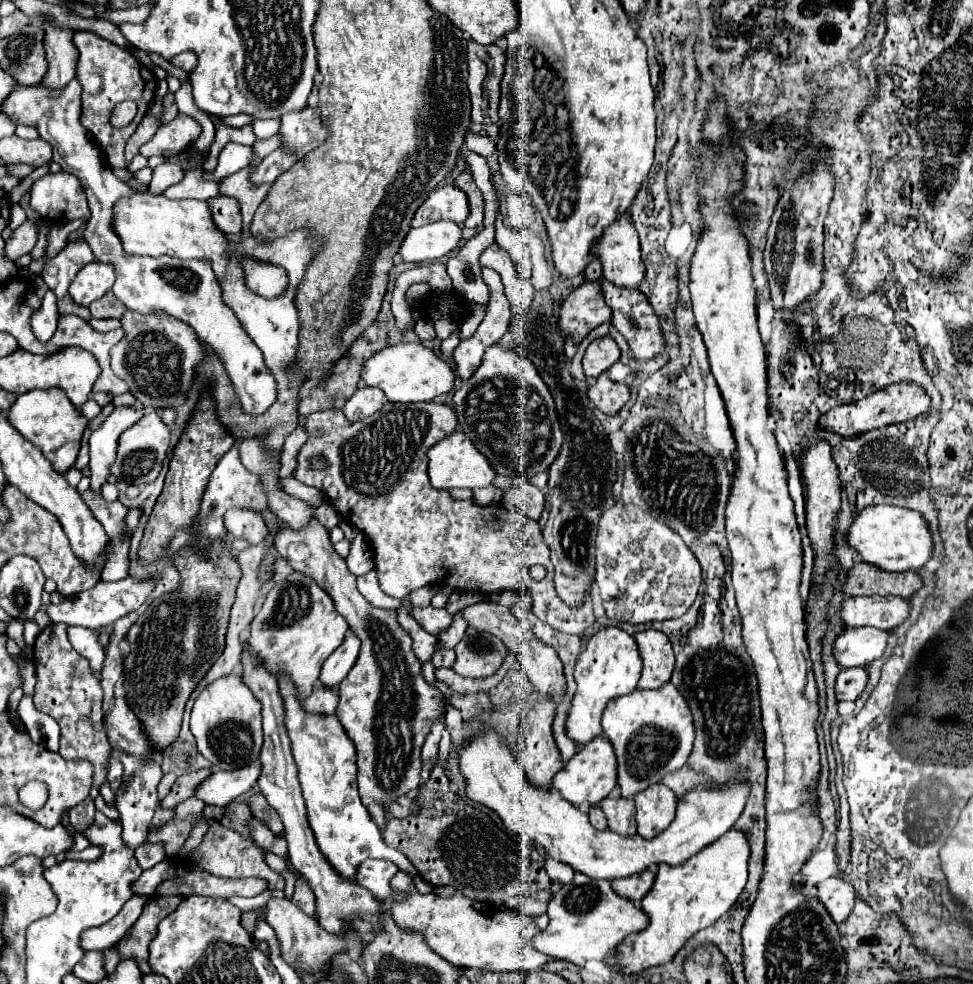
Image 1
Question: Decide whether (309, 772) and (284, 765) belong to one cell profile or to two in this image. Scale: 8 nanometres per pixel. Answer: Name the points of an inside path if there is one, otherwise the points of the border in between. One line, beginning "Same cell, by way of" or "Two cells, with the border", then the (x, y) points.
Two cells, with the border (279, 686), (285, 704), (285, 723), (287, 724), (291, 749), (299, 772), (299, 783), (307, 808), (308, 822), (314, 831), (316, 844), (320, 851)

